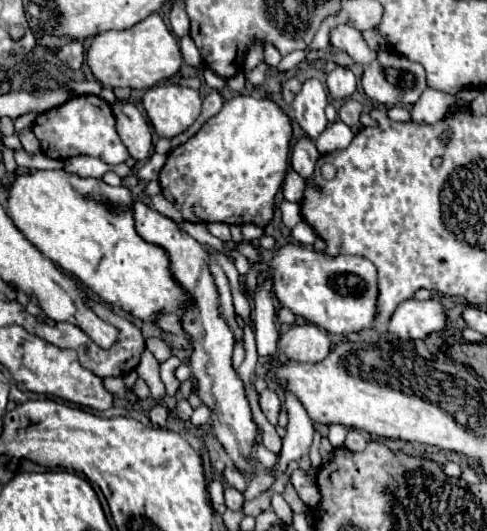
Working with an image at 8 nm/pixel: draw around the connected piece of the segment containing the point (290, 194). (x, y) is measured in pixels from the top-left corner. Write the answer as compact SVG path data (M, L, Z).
M288 171L286 177L284 177L284 185L282 185L282 195L286 201L292 201L292 203L300 203L302 197L304 197L304 179L296 173L296 171Z

